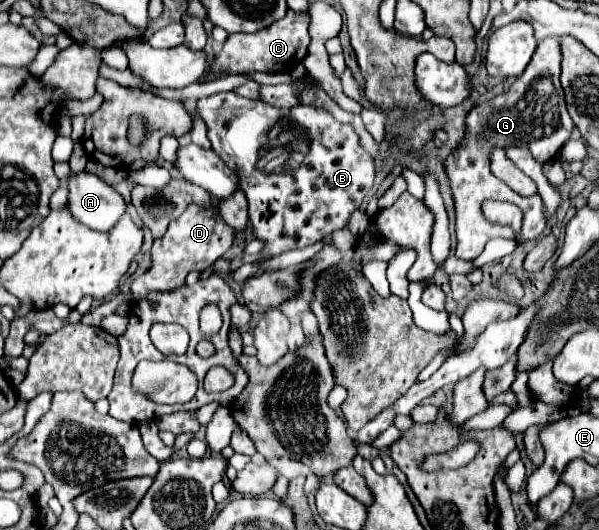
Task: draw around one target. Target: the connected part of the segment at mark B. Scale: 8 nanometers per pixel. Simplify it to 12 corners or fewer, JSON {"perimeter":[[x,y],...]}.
{"perimeter":[[198,100],[264,260],[348,226],[374,158],[316,106]]}

